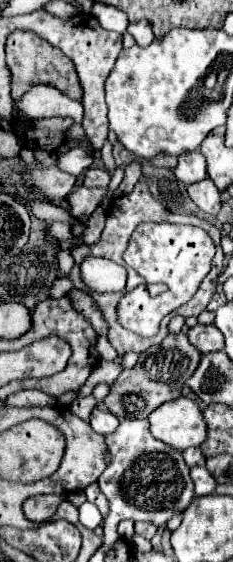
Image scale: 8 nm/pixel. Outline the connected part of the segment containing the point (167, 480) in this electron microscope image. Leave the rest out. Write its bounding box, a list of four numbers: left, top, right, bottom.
[98,419,196,545]

